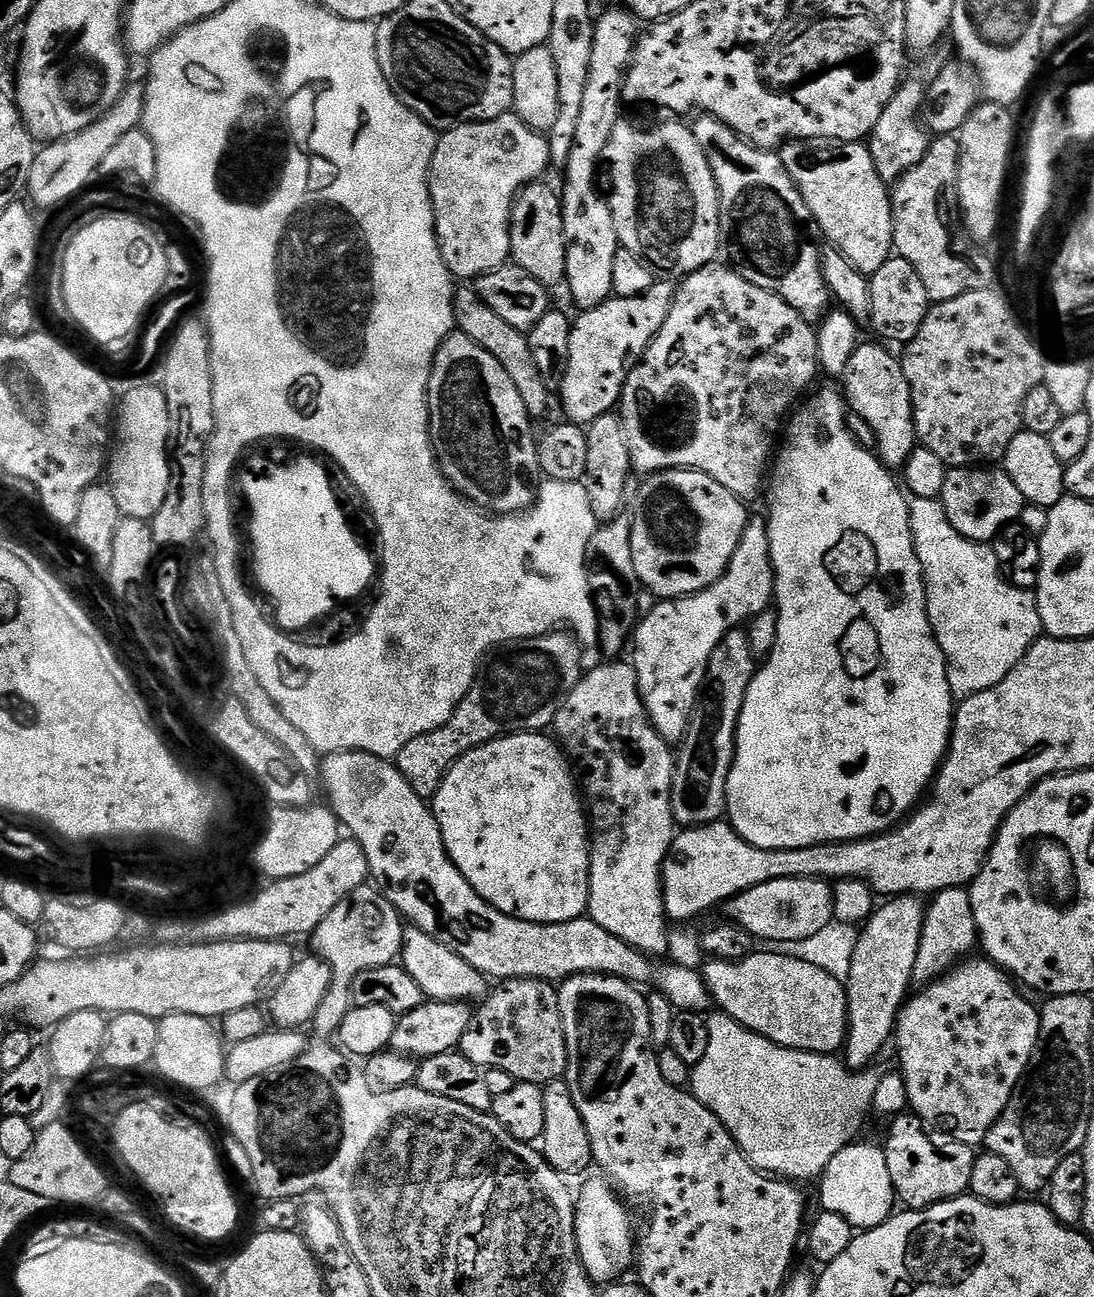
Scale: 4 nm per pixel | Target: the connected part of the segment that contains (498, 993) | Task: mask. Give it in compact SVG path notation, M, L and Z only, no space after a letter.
M546 980L497 983L475 1009L458 1051L482 1070L493 1068L505 1072L522 1084L543 1086L561 1079L568 1070L568 1051L560 1017L559 991Z

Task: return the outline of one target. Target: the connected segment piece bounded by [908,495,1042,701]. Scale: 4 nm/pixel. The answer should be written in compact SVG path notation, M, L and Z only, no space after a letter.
M909 495L908 513L914 550L918 554L918 562L924 575L930 626L948 663L950 690L953 697L961 701L982 690L990 690L990 686L998 686L998 682L1002 682L1002 678L1006 678L1006 674L1010 674L1010 670L1018 666L1018 662L1032 649L1033 644L1041 639L1036 597L1031 591L1012 587L1004 579L1004 575L1000 573L996 549L991 543L971 540L958 534L950 518L946 518L946 510L939 500Z

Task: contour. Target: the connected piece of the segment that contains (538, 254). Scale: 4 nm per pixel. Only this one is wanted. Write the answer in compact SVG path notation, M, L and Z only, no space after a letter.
M545 182L527 184L512 203L511 259L545 286L563 285L566 280L566 238L564 237L564 205L561 197Z

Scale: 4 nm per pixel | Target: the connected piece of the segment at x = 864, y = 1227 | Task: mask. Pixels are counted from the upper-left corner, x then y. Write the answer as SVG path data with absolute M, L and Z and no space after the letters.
M855 1141L848 1144L830 1160L819 1177L821 1209L839 1214L854 1230L868 1231L889 1219L896 1208L896 1191L887 1169L885 1152L877 1143Z

